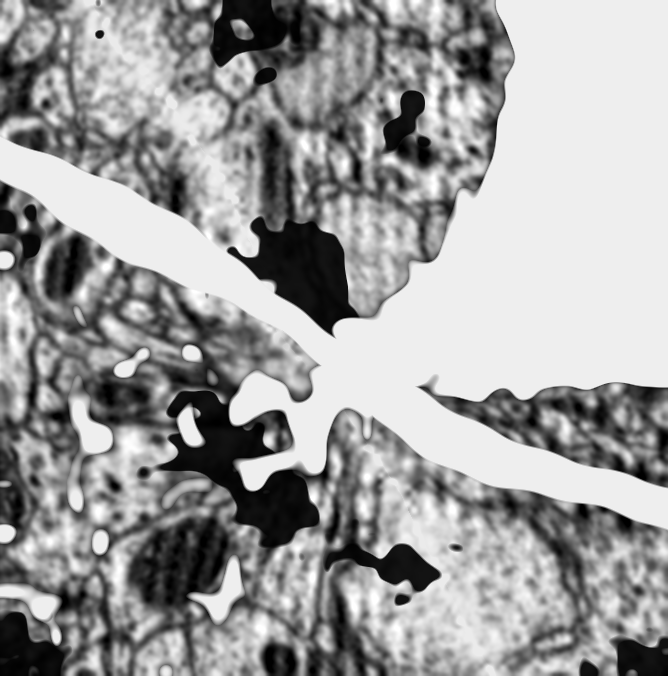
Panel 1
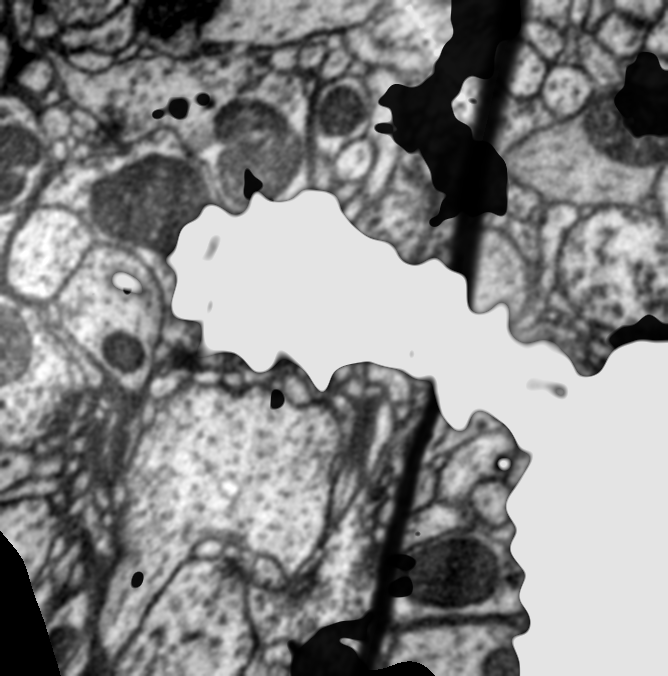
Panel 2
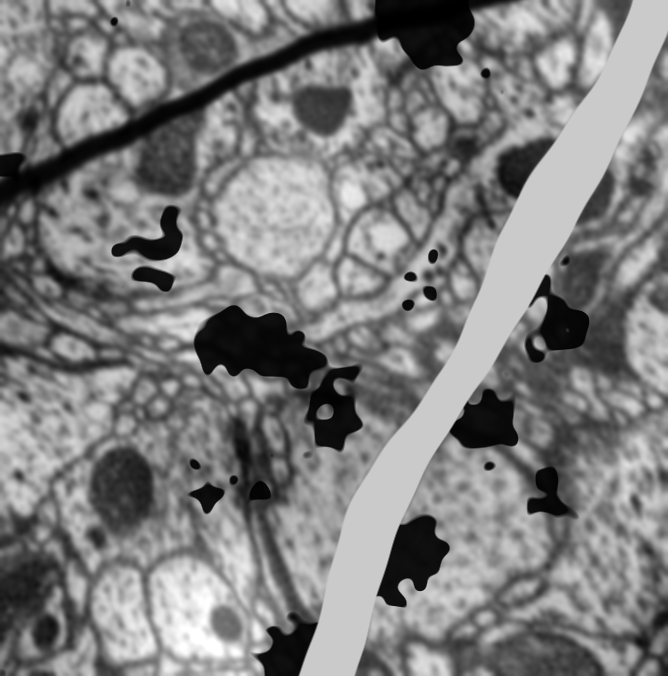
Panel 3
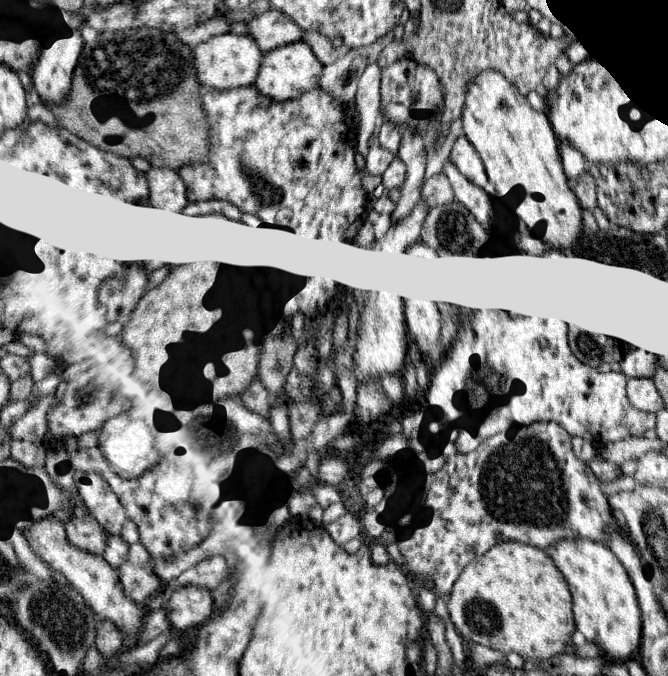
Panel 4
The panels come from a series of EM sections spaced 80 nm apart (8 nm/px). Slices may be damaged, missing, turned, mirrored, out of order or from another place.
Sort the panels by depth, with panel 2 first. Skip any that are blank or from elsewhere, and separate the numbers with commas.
2, 4, 1, 3

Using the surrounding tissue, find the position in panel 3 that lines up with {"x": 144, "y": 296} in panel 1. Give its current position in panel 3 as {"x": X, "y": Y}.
{"x": 22, "y": 234}

